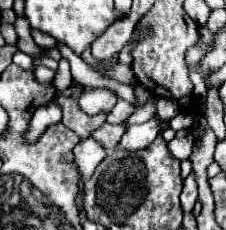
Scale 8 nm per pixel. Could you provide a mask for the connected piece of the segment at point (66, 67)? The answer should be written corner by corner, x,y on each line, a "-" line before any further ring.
66,58
59,61
59,67
56,75
52,81
58,93
62,93
68,86
70,86
73,78
70,71
70,64

